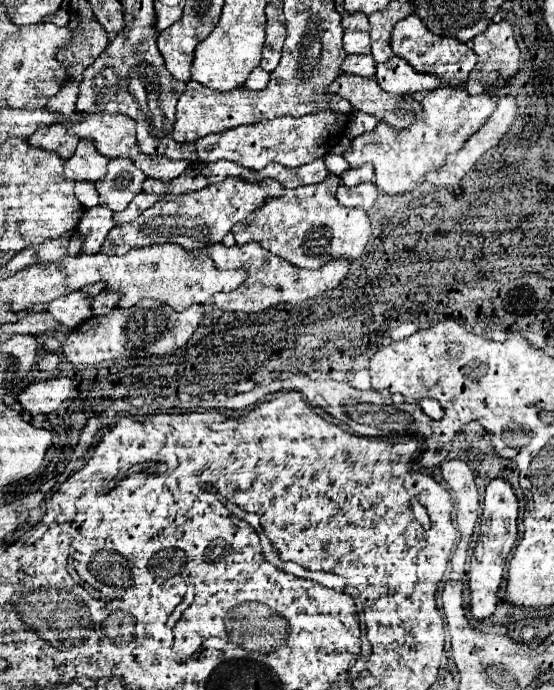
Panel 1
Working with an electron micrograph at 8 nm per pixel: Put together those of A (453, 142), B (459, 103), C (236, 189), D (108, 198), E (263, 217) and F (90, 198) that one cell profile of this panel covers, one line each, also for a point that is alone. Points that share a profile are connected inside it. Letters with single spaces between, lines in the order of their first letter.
A B
C
D
E
F

